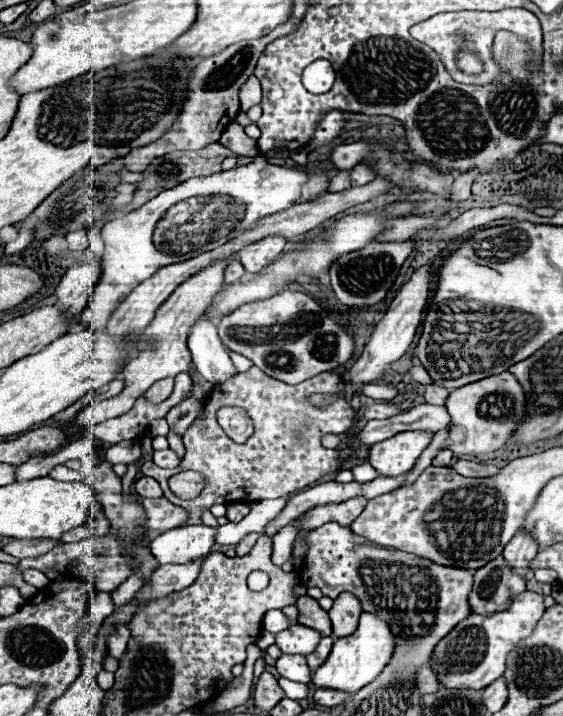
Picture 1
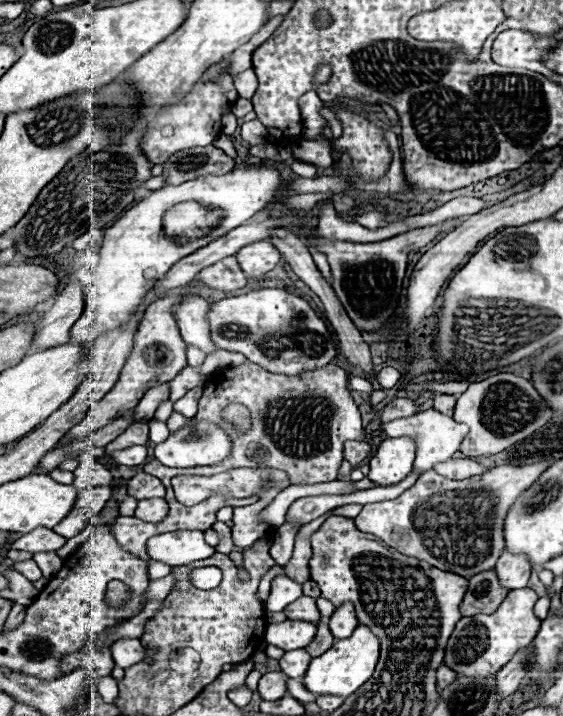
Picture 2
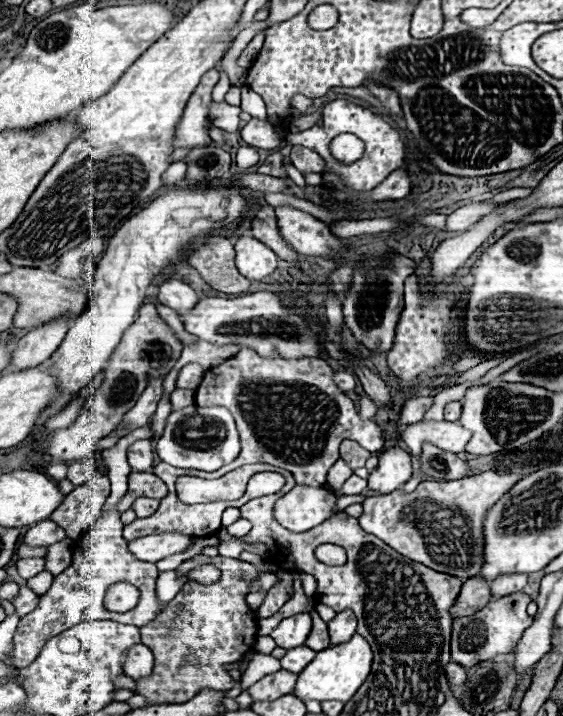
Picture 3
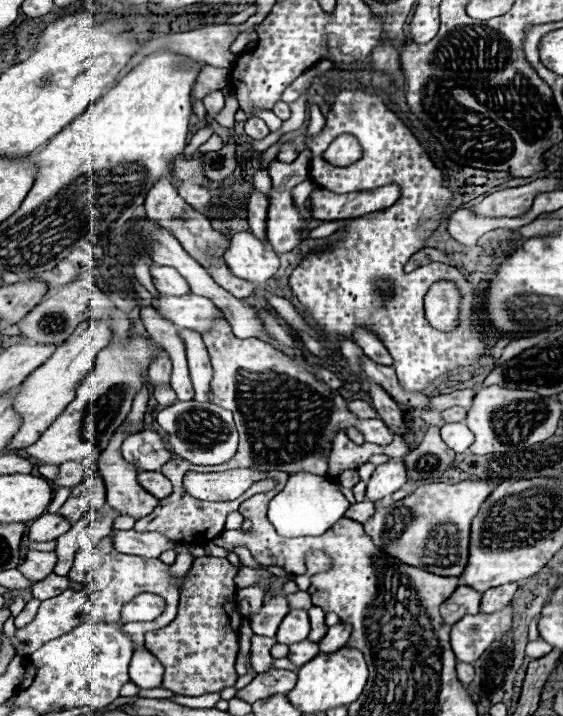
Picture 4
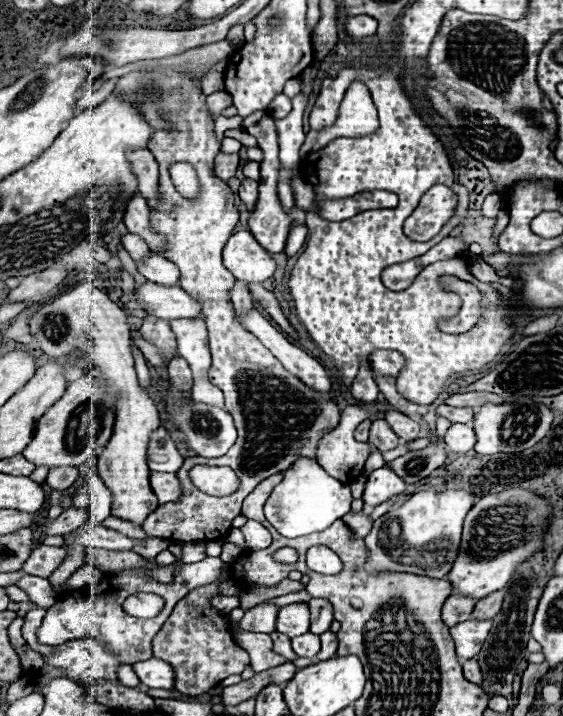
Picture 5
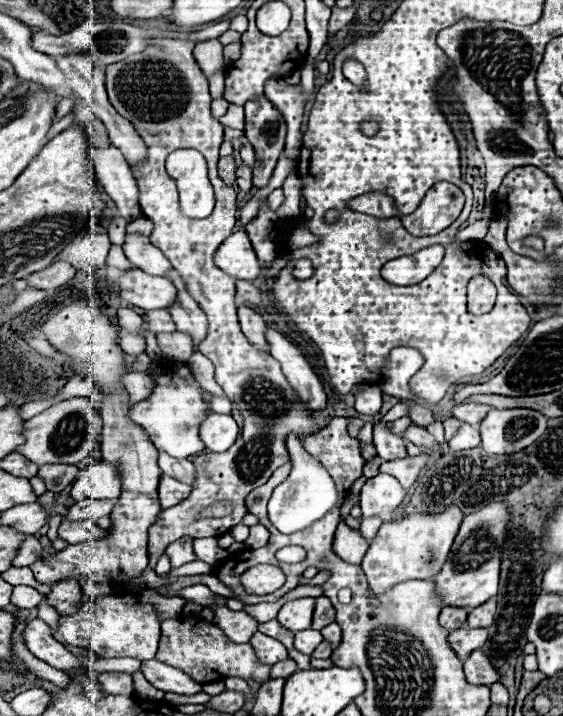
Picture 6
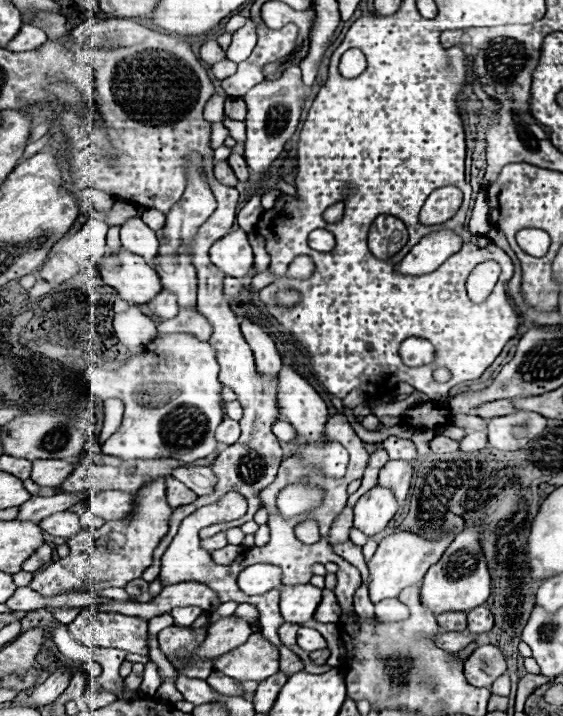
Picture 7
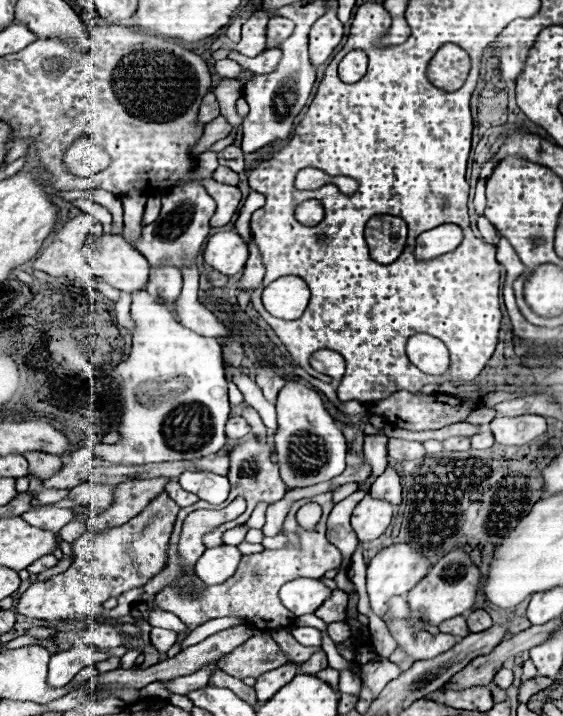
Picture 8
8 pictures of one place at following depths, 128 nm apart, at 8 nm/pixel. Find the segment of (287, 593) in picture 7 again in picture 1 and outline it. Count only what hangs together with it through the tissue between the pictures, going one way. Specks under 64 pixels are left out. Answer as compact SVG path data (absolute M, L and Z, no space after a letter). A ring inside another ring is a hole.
M294 624L288 630L282 630L282 632L276 634L276 646L284 654L308 656L312 650L316 650L320 638L322 638L320 632L316 632L316 630L308 628L308 626Z

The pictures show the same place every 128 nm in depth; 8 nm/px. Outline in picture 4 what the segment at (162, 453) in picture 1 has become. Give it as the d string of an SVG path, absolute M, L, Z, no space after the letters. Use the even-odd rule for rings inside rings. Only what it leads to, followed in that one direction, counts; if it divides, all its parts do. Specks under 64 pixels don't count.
M176 402L168 408L164 408L158 416L156 422L160 428L166 432L166 442L170 452L176 458L188 460L190 464L198 466L216 466L224 464L236 454L238 448L238 432L232 422L232 412L210 404L210 402Z

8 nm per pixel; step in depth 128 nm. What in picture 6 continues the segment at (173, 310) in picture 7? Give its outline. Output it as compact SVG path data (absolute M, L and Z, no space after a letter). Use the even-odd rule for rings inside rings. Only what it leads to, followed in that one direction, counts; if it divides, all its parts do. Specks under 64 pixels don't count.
M150 310L150 312L146 312L146 324L148 324L148 330L154 332L154 334L176 330L168 310Z

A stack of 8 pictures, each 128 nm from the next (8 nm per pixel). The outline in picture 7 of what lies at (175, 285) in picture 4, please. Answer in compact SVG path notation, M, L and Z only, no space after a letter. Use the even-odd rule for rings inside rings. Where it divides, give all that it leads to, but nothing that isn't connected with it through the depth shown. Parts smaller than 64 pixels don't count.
M130 218L126 224L120 226L120 240L124 250L140 254L152 266L152 258L156 258L160 244L156 232L148 230L148 226L140 222L140 218Z

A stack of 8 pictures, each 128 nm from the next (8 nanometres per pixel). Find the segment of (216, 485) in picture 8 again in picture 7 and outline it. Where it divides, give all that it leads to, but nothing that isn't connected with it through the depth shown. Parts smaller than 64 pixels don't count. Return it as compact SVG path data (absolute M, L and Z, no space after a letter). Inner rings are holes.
M178 466L172 470L172 476L194 490L198 496L206 496L216 486L216 476L208 466Z

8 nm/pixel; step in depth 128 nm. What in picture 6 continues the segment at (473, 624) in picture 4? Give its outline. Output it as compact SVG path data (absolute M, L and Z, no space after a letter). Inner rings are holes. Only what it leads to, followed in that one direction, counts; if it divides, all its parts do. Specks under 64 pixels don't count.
M460 628L454 630L448 638L450 648L458 654L460 660L466 660L474 650L482 648L488 640L488 630L480 630L480 628Z

